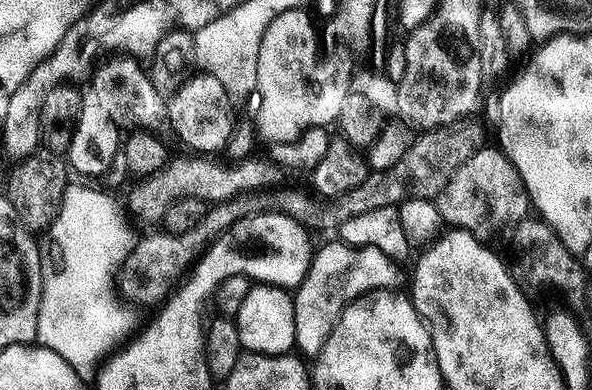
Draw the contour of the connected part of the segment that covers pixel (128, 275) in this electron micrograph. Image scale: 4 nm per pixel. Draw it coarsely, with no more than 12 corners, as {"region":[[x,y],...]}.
{"region":[[275,188],[208,205],[180,234],[140,237],[117,275],[131,304],[162,303],[233,223],[260,212],[315,229],[326,205]]}

